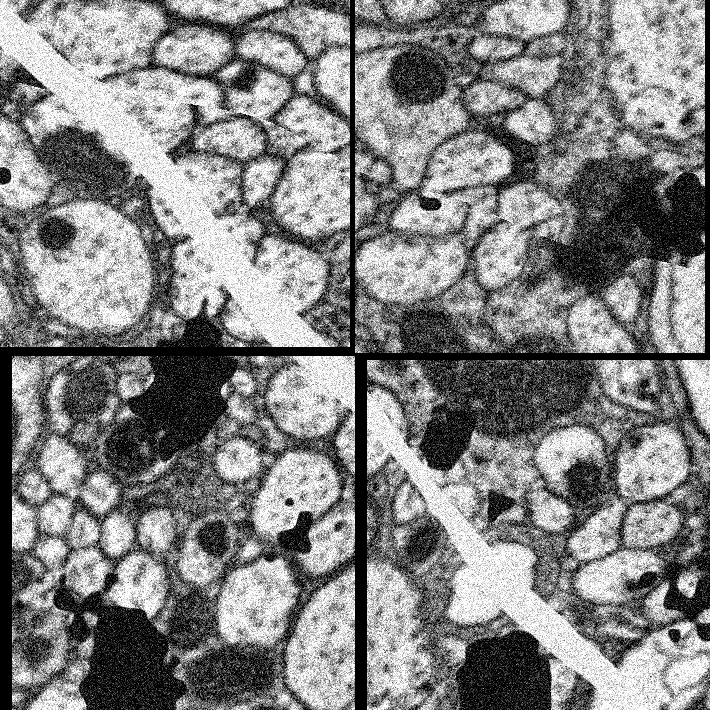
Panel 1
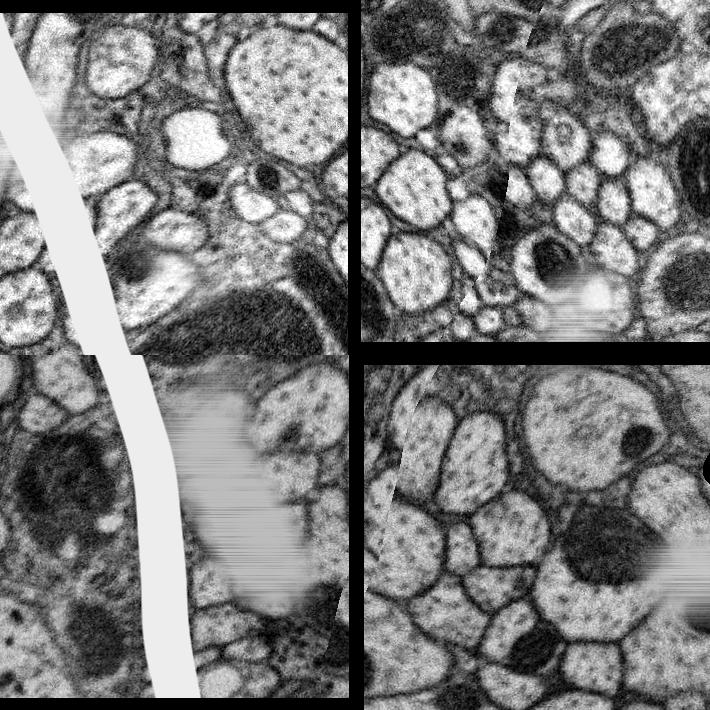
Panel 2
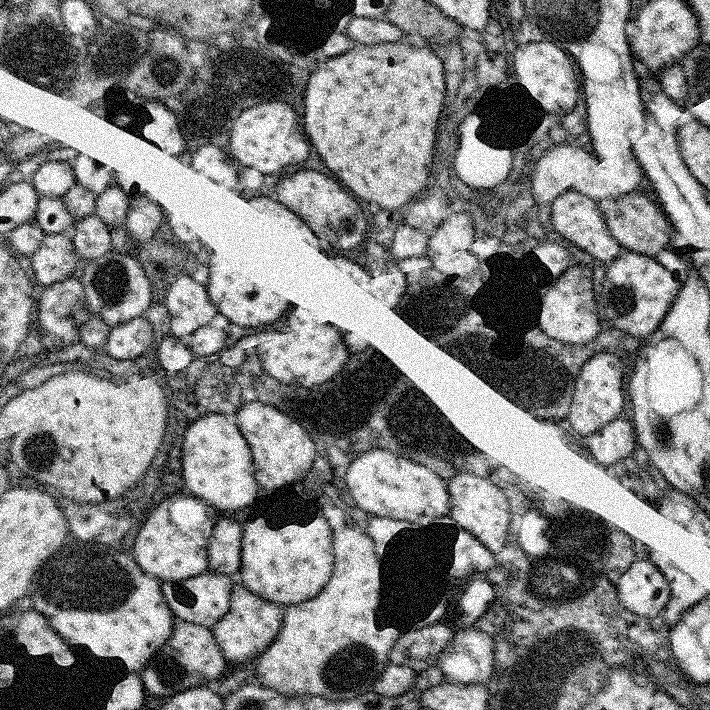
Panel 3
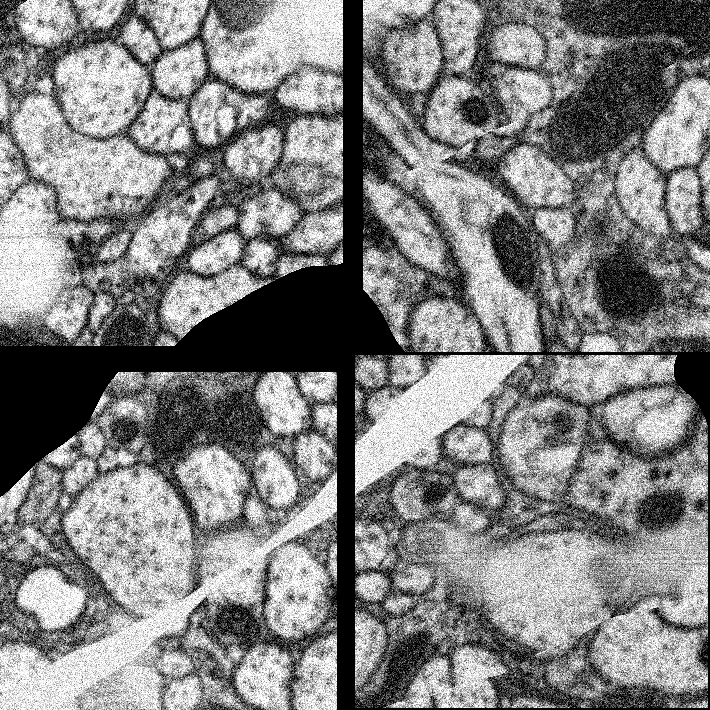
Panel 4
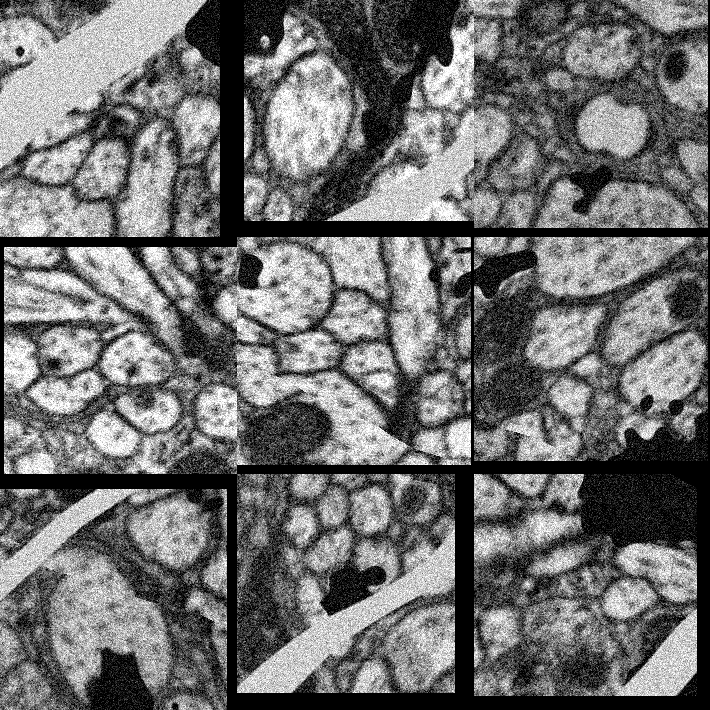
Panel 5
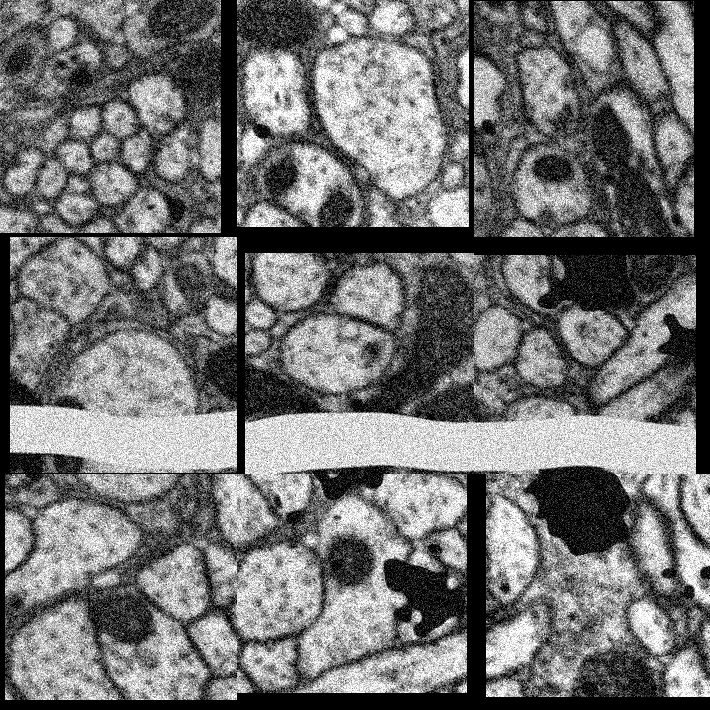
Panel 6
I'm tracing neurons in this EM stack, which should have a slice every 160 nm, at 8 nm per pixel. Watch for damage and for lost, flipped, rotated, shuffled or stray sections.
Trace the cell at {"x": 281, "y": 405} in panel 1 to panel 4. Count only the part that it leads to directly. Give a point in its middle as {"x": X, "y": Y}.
{"x": 328, "y": 678}

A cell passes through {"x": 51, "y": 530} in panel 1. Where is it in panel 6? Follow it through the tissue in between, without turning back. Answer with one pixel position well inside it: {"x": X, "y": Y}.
{"x": 75, "y": 155}

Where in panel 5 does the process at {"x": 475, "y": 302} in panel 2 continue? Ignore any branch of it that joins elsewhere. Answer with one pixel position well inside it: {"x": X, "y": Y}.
{"x": 686, "y": 418}

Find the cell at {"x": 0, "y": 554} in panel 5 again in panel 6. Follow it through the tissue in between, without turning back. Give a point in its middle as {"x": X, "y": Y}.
{"x": 148, "y": 272}

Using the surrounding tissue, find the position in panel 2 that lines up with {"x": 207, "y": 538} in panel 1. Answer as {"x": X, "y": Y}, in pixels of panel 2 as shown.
{"x": 475, "y": 154}

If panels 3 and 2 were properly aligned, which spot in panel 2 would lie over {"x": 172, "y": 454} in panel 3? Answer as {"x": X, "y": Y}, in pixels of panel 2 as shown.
{"x": 508, "y": 455}

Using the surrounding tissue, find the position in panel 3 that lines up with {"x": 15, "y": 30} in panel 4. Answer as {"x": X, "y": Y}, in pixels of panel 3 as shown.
{"x": 318, "y": 449}

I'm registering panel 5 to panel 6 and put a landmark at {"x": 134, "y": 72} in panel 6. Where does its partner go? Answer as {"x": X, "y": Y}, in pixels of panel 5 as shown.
{"x": 505, "y": 450}

